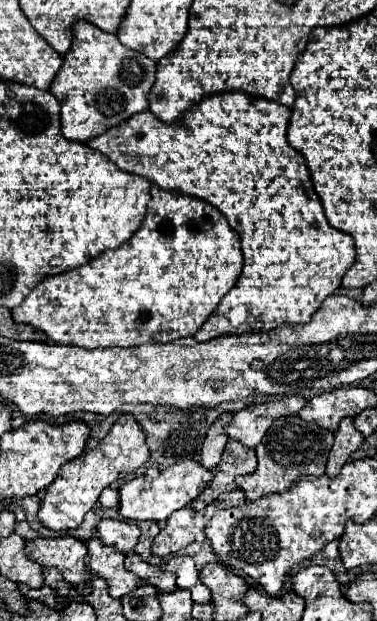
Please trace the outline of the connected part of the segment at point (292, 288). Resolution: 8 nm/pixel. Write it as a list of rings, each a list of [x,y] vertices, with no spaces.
[[[223,92],[205,96],[199,104],[185,110],[175,124],[165,124],[145,110],[123,122],[123,126],[113,126],[107,134],[87,142],[87,146],[105,154],[125,172],[139,174],[161,188],[179,190],[213,204],[241,236],[245,258],[243,272],[231,292],[193,336],[197,342],[207,342],[217,336],[239,336],[243,332],[269,332],[283,324],[309,322],[321,302],[341,286],[343,274],[355,262],[353,238],[329,226],[303,156],[287,142],[289,116],[291,108],[273,100],[243,92]]]

